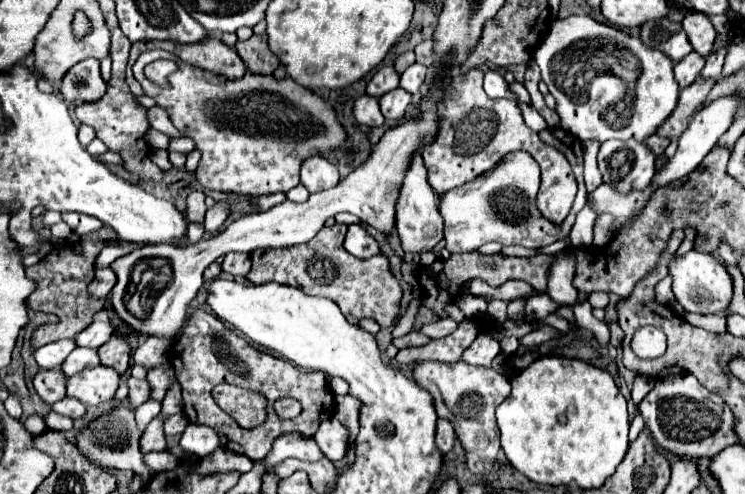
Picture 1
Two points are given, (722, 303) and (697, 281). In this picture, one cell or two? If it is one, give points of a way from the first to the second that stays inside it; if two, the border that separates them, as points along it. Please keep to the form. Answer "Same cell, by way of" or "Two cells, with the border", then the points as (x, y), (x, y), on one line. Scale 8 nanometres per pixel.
Same cell, by way of (724, 300)

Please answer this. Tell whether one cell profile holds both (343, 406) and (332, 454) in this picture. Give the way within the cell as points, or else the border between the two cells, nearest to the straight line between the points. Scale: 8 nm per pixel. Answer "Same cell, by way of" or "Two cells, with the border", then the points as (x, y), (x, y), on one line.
Two cells, with the border (332, 417), (340, 421), (340, 423), (345, 427), (345, 430), (347, 432), (347, 448)

